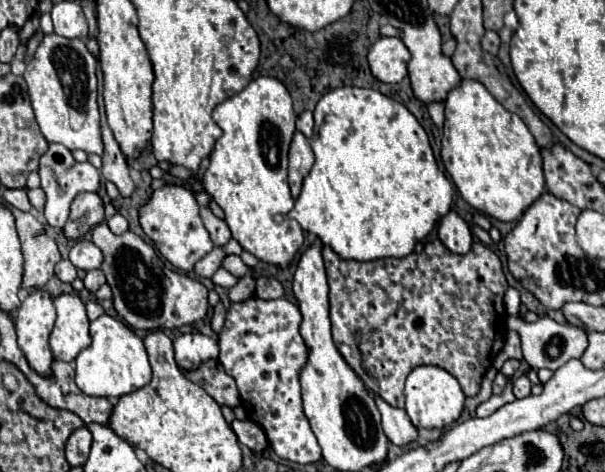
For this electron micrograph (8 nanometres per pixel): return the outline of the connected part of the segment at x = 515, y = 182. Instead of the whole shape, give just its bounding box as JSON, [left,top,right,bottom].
[441,79,545,223]

